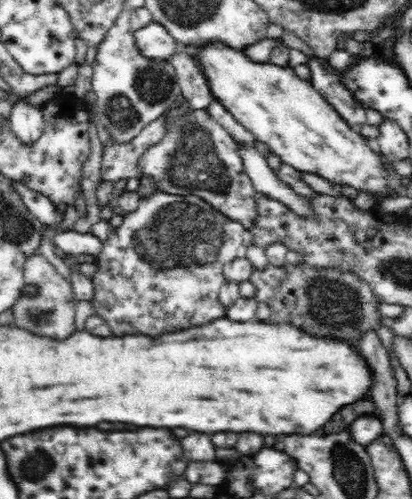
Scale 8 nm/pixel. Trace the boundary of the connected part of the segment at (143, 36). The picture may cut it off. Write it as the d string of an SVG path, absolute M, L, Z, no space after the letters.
M156 20L134 31L134 37L136 38L137 47L145 55L145 58L170 59L181 48L181 44Z

